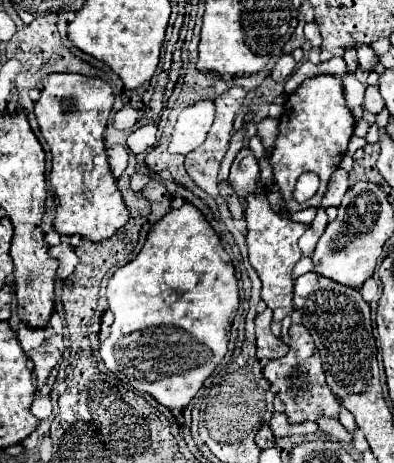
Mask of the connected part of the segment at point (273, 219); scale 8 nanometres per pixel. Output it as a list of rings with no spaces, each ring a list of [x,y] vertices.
[[[258,181],[258,191],[254,191],[254,195],[246,195],[244,217],[246,217],[246,223],[248,223],[246,243],[248,243],[250,263],[252,263],[252,267],[256,269],[256,273],[262,281],[262,301],[274,311],[270,327],[272,327],[272,333],[278,337],[282,319],[294,309],[294,303],[292,303],[292,287],[294,287],[292,269],[302,257],[302,251],[298,247],[298,239],[306,231],[308,225],[280,217],[270,207],[262,181]]]

